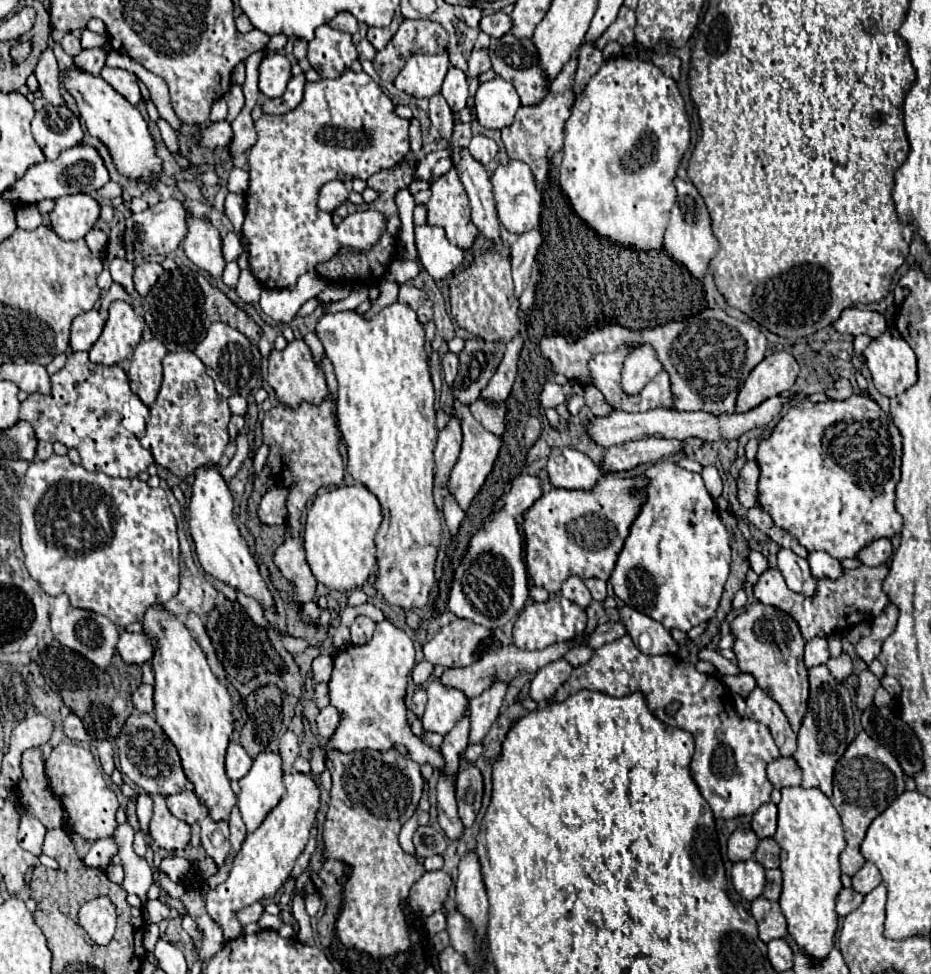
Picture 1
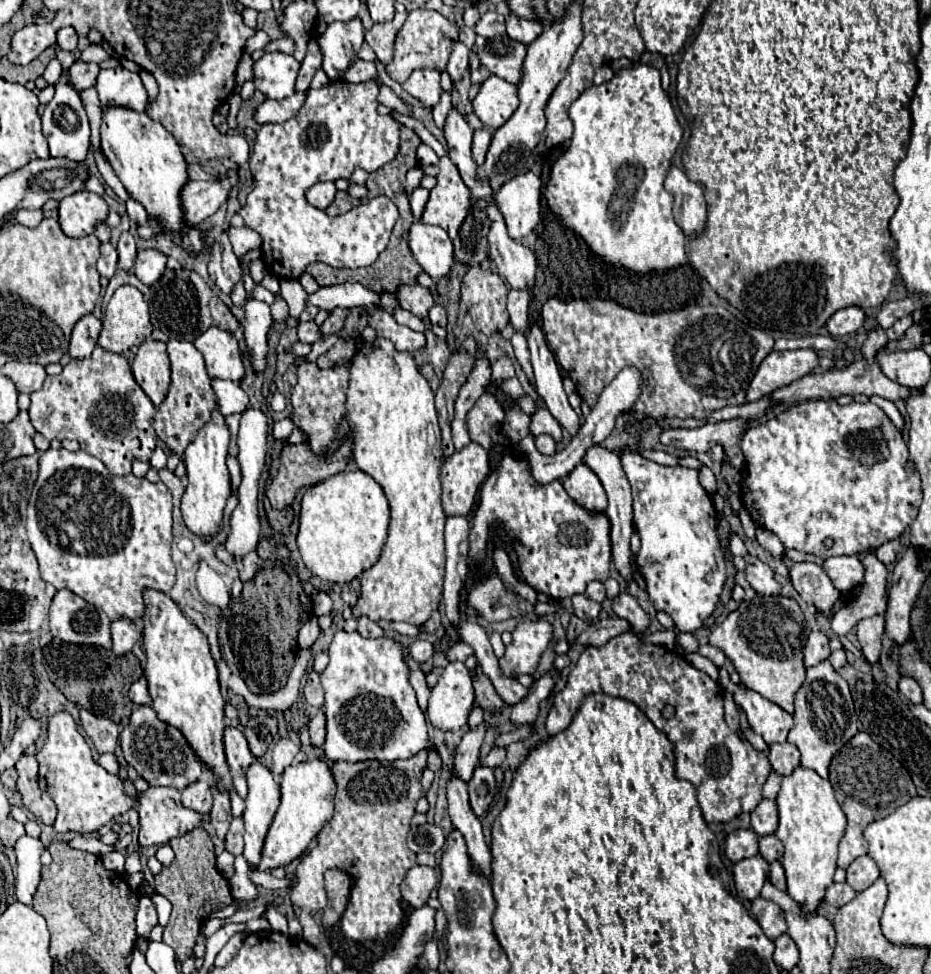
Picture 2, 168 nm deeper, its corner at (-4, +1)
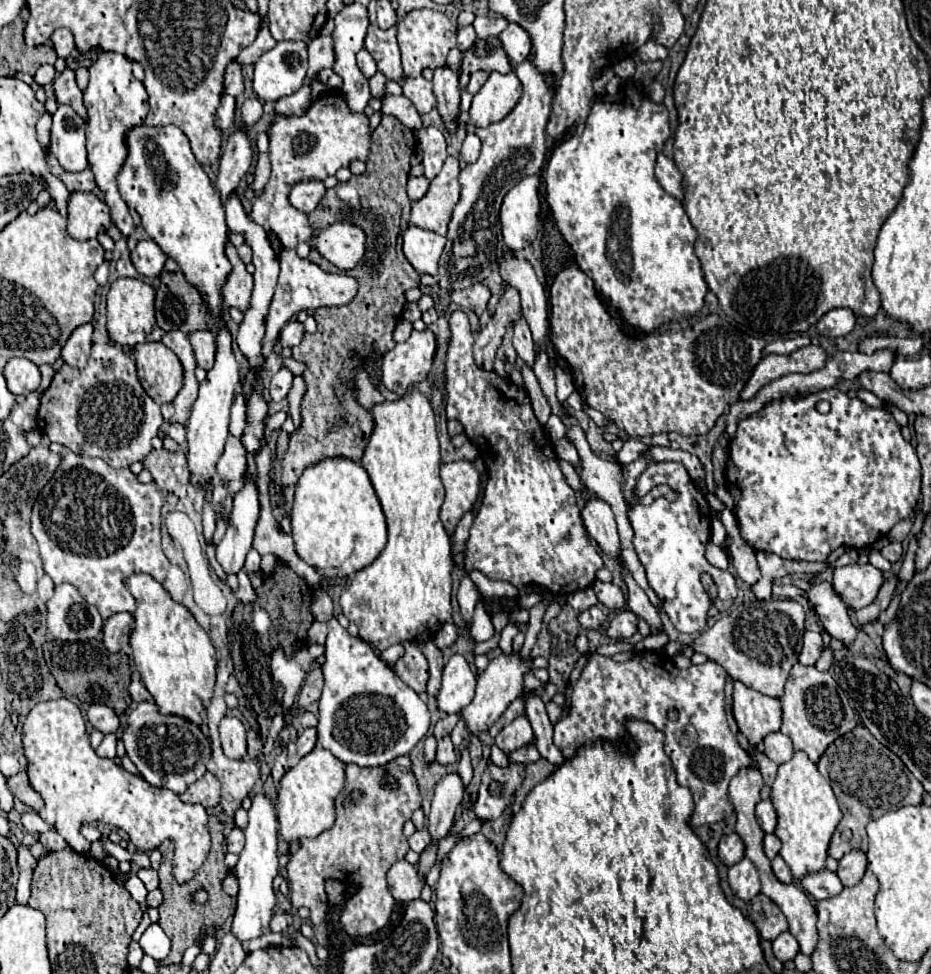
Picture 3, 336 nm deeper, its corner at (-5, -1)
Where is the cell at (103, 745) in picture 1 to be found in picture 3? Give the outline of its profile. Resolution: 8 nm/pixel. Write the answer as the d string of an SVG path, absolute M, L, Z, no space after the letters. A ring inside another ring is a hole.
M93 704L87 710L87 718L91 722L91 726L95 730L99 730L101 734L115 734L119 728L119 718L117 714L109 708L109 706L101 706L101 704Z

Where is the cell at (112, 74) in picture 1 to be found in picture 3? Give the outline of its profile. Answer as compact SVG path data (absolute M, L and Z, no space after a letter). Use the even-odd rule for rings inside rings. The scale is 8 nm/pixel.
M101 52L97 62L89 68L89 86L83 92L85 106L89 110L89 124L87 124L87 150L89 150L89 166L95 174L97 186L105 192L105 202L111 208L111 218L115 226L121 230L125 238L129 238L135 230L129 208L117 190L117 172L121 170L127 148L125 148L125 134L137 124L145 122L149 112L149 100L145 86L135 80L131 74L131 60L117 52Z

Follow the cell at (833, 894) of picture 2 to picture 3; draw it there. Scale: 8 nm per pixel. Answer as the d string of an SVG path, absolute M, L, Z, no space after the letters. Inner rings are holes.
M823 870L823 872L817 872L817 874L809 874L799 884L815 900L833 898L833 896L841 894L841 890L843 890L843 884L837 878L837 874L833 874L829 870Z

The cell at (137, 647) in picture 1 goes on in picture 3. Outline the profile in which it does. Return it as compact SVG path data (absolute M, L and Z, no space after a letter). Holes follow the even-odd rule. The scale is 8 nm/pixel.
M115 614L103 624L103 644L109 652L121 652L133 634L133 616L131 614Z

